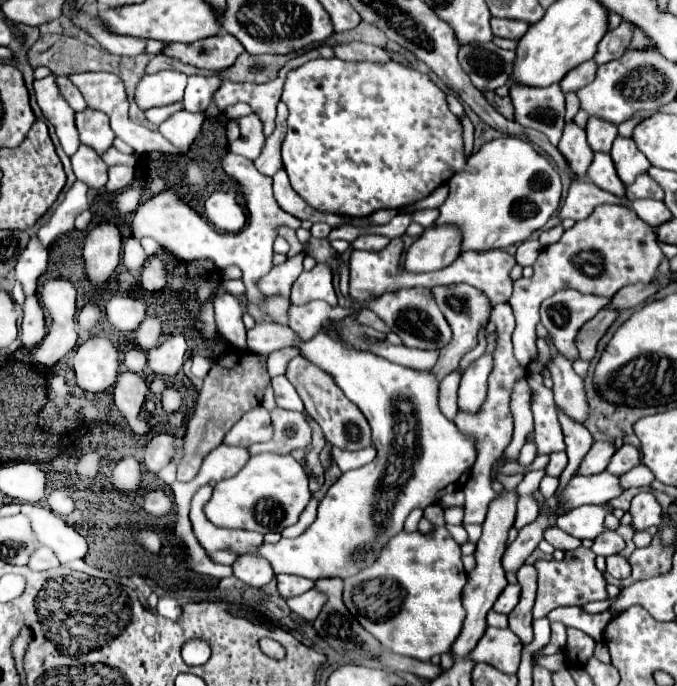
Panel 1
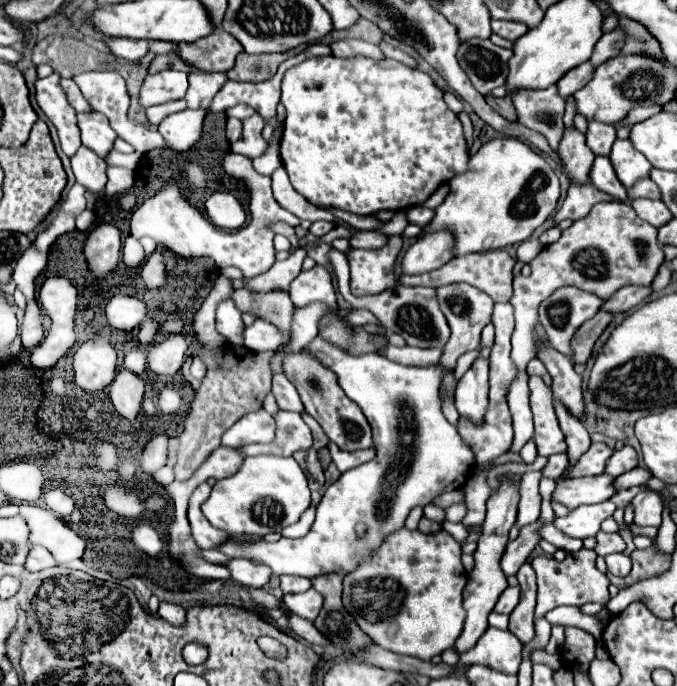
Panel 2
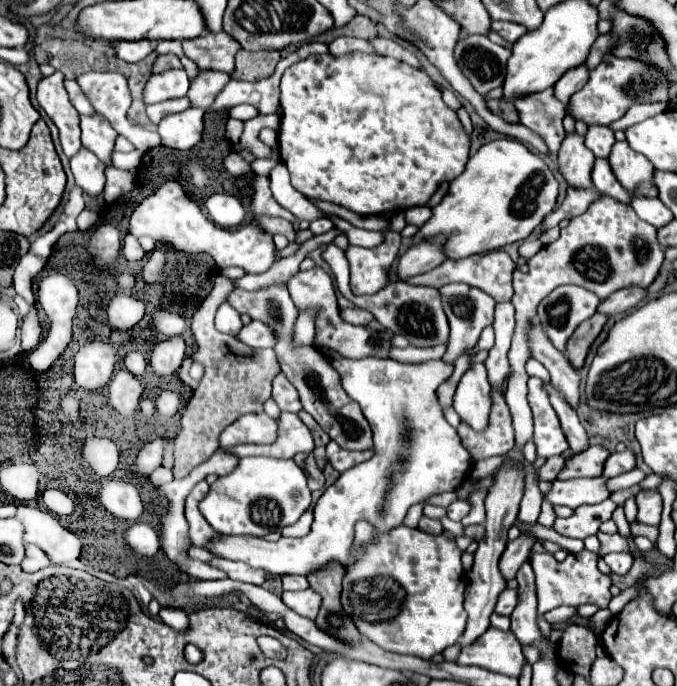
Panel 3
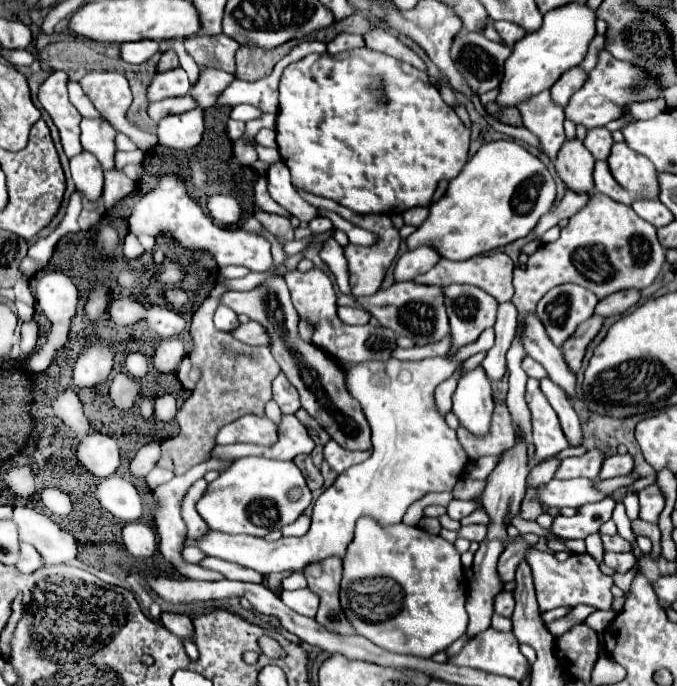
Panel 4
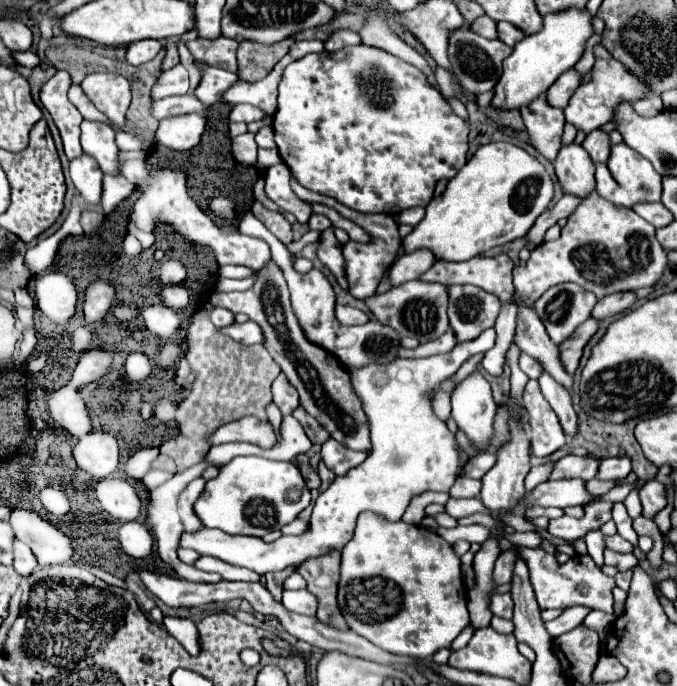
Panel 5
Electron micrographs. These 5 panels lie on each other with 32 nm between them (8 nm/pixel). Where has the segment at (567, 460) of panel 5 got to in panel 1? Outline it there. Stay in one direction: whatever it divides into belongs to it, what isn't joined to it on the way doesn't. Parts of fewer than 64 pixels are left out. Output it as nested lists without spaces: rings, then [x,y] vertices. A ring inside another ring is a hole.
[[[594,442],[590,452],[580,462],[580,468],[576,470],[576,474],[580,474],[580,476],[592,476],[592,474],[604,472],[614,452],[616,452],[614,444],[610,444],[610,442]]]

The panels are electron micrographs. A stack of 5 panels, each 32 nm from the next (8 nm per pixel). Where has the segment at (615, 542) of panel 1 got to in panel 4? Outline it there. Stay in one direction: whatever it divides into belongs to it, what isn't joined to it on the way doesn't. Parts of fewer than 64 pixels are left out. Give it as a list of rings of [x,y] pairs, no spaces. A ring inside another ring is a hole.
[[[602,534],[602,542],[604,542],[604,550],[610,550],[610,552],[632,552],[632,544],[626,542],[618,534],[614,534],[614,536],[604,536]]]

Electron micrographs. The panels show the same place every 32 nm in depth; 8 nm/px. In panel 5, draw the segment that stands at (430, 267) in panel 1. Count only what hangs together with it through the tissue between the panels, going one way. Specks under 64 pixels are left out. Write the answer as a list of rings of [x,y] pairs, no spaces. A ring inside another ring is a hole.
[[[416,250],[410,254],[402,254],[390,268],[390,274],[388,274],[390,286],[400,286],[408,280],[420,278],[434,262],[436,258],[428,250]]]

